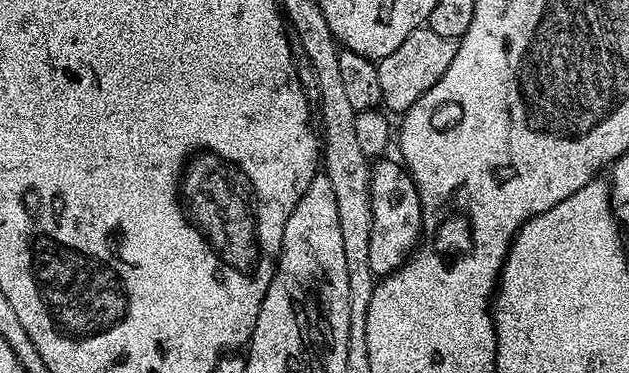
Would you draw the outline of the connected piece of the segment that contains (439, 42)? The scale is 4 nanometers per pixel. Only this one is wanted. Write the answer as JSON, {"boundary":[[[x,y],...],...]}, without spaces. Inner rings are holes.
{"boundary":[[[428,28],[412,31],[408,40],[404,40],[404,44],[400,44],[392,56],[384,56],[377,63],[382,106],[386,110],[398,110],[397,112],[412,108],[412,104],[424,92],[428,92],[428,88],[432,88],[432,84],[436,84],[444,72],[448,72],[448,64],[452,64],[458,51],[458,43],[459,39],[439,36]]]}

